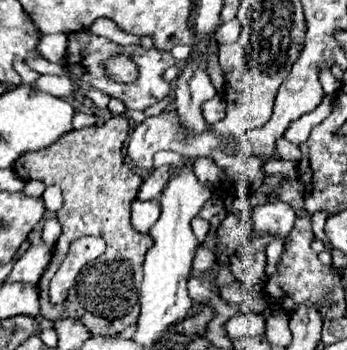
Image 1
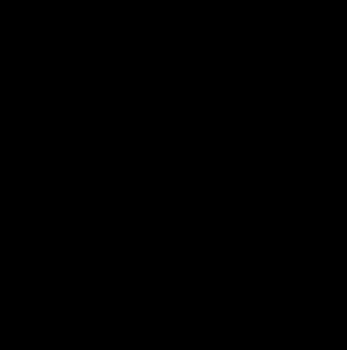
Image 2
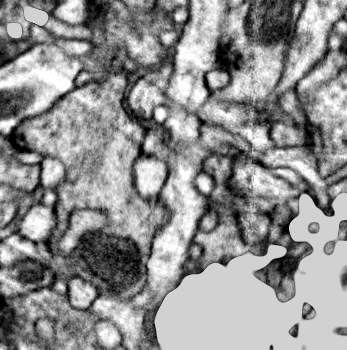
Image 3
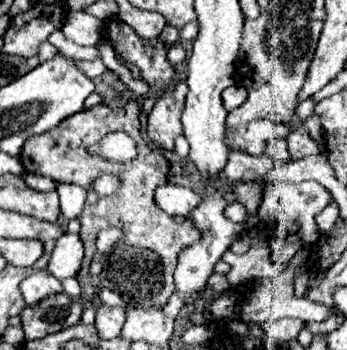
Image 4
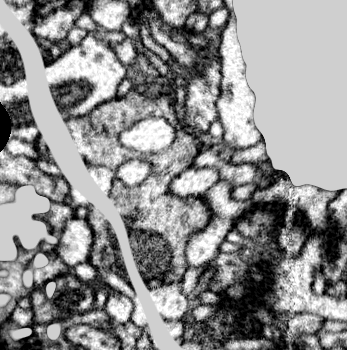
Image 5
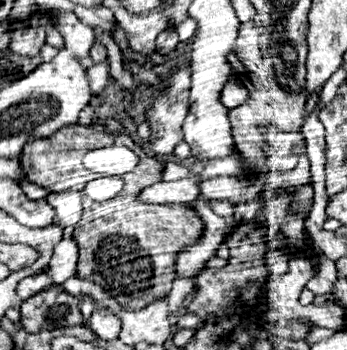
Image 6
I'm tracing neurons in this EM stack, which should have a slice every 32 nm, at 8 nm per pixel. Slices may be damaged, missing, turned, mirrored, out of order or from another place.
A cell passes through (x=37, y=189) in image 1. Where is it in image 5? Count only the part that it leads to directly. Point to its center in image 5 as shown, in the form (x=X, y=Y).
(x=46, y=166)

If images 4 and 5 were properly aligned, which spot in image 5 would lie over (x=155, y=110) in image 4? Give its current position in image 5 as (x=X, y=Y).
(x=189, y=95)

